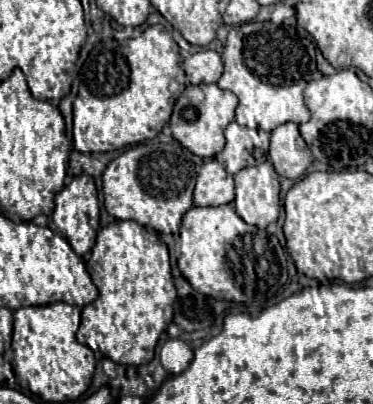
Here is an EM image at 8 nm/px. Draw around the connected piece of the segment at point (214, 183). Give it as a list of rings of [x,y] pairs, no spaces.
[[[210,160],[202,164],[196,188],[194,188],[194,204],[196,206],[220,206],[234,200],[234,176],[224,170],[224,164],[218,160]]]

